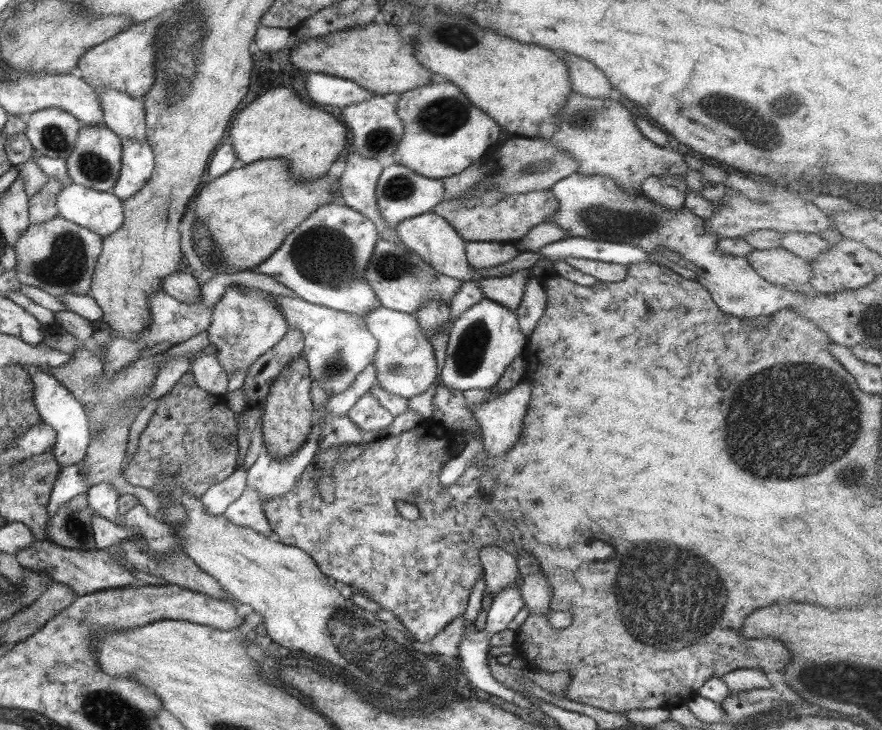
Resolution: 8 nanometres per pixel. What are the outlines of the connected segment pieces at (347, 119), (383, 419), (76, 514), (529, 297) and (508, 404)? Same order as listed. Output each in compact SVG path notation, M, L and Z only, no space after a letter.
M384 94L373 95L371 98L359 102L359 104L350 104L341 109L345 128L351 133L351 146L361 158L369 156L374 158L381 166L386 167L394 162L396 144L403 136L404 128L401 119L396 113L397 95Z
M368 392L358 398L346 415L363 432L383 430L392 421L391 413L381 408Z
M68 502L59 505L48 517L47 539L67 550L96 551L91 530L91 516L94 514L89 505L74 510L69 508Z
M531 277L531 280L526 280L521 301L515 312L519 332L526 338L533 332L535 324L541 318L545 304L546 296L542 290L541 279Z
M520 381L513 388L497 395L493 400L481 402L470 406L469 411L473 420L476 420L477 426L480 430L481 449L485 450L485 454L490 457L496 457L497 454L503 454L505 448L511 446L511 442L515 442L520 433L521 423L525 412L527 412L528 398L530 395L530 388L528 382Z

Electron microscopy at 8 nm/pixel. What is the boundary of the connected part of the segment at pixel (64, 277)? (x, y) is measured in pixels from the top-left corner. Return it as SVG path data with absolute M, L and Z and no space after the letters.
M59 216L41 224L29 224L14 244L15 278L52 296L90 295L91 274L102 249L102 237Z

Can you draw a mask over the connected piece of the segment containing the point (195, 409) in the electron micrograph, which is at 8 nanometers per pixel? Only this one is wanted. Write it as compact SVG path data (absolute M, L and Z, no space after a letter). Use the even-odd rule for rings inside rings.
M190 371L183 374L177 384L156 401L157 408L147 421L142 433L138 435L137 449L126 467L124 479L137 488L151 489L157 494L164 483L164 478L167 475L170 477L175 475L179 478L180 487L183 487L185 492L205 499L211 485L225 480L235 470L237 456L235 434L238 429L235 414L227 408L223 395L212 395L199 388ZM213 433L224 438L222 448L210 446L208 440Z

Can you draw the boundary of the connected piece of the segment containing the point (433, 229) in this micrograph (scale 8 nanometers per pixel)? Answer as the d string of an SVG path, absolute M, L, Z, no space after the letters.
M433 212L423 213L405 220L401 220L394 226L394 231L401 244L414 252L427 267L433 271L459 280L459 282L473 281L474 278L481 279L476 270L469 267L464 253L464 244L466 243L456 232L455 229L440 216Z

